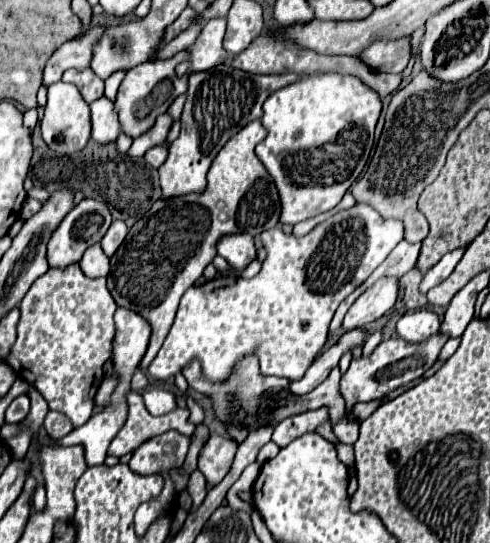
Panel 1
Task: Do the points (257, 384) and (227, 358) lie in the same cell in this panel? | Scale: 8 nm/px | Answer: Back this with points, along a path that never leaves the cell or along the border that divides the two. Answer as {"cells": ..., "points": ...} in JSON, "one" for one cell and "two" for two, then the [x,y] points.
{"cells":"two","points":[[215,384],[225,383],[233,375],[235,364],[251,354],[254,354],[259,359],[260,370],[264,375],[284,378]]}

